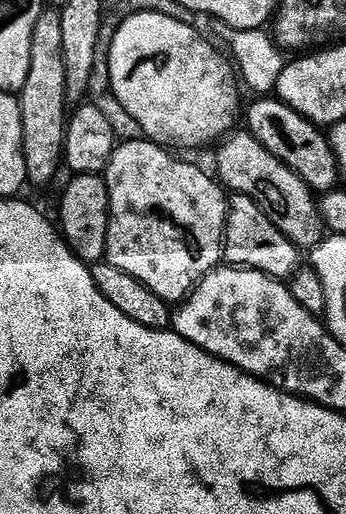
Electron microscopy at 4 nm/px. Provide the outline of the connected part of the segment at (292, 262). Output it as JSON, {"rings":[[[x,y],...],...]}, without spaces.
{"rings":[[[233,196],[228,202],[228,224],[224,226],[224,247],[222,257],[229,266],[242,269],[256,269],[267,277],[287,282],[301,268],[301,250],[296,248],[274,223],[270,223],[268,216],[261,211],[258,203],[249,197]]]}

